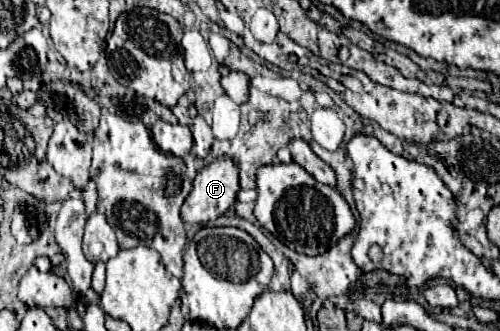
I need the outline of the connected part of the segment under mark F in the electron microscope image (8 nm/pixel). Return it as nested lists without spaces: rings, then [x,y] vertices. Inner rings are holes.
[[[216,159],[194,179],[194,187],[182,205],[182,219],[186,223],[212,223],[236,201],[238,169],[232,159]]]

